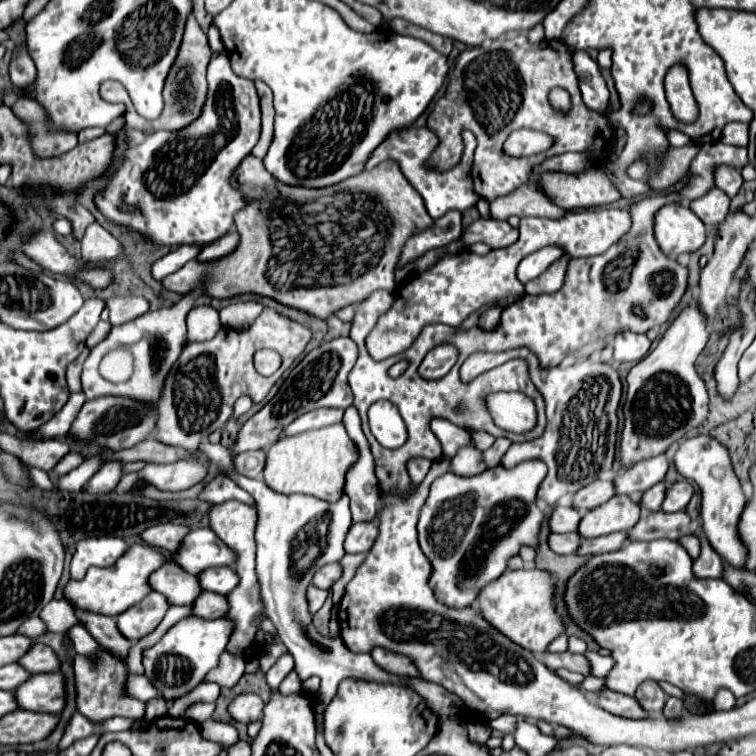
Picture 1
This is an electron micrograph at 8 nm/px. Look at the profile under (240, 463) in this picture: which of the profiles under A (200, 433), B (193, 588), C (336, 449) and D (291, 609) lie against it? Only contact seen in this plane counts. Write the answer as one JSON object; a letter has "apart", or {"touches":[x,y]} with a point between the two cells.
{"A":"apart","B":"apart","C":{"touches":[264,464]},"D":{"touches":[241,474]}}

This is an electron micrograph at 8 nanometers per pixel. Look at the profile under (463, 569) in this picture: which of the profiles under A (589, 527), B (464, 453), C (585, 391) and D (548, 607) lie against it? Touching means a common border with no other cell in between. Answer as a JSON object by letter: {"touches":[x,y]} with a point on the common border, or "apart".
{"A":"apart","B":{"touches":[468,476]},"C":{"touches":[530,459]},"D":{"touches":[488,586]}}

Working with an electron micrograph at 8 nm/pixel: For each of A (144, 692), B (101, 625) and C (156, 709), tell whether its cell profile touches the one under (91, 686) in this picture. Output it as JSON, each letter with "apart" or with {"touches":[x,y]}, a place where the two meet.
{"A":{"touches":[129,692]},"B":{"touches":[112,652]},"C":{"touches":[144,710]}}

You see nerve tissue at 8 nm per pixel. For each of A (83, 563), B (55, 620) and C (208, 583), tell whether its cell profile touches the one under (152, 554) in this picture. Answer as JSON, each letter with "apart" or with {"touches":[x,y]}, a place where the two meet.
{"A":{"touches":[100,567]},"B":{"touches":[69,601]},"C":"apart"}

